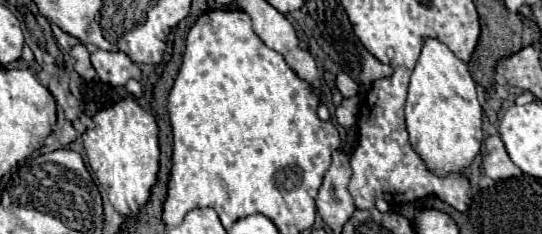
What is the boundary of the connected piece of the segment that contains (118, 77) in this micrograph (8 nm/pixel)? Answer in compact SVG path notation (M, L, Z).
M93 51L91 63L103 83L123 87L129 79L141 79L141 69L123 51Z

